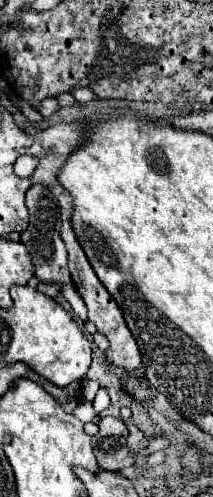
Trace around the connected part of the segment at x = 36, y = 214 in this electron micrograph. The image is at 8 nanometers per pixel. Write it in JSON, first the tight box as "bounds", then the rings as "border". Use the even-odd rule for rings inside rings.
{"bounds":[22,185,70,285],"border":[[[32,185],[26,191],[26,205],[30,211],[30,225],[28,229],[22,233],[22,243],[26,245],[32,263],[34,263],[34,275],[42,281],[42,283],[54,283],[54,285],[68,285],[70,279],[70,271],[68,271],[68,257],[66,257],[66,247],[60,239],[60,209],[58,209],[58,201],[52,195],[52,191],[44,185]]]}

